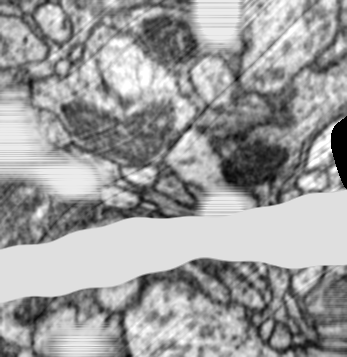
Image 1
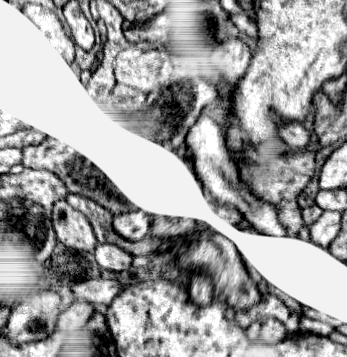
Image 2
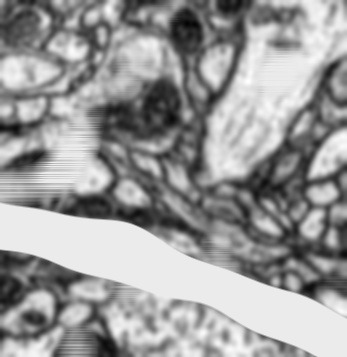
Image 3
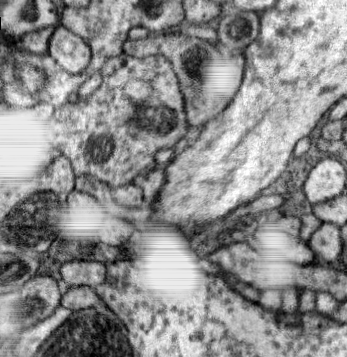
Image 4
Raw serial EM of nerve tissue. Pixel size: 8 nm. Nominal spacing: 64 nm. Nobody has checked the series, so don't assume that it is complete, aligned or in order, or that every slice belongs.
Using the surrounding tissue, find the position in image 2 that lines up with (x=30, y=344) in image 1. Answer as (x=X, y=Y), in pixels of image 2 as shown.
(x=10, y=326)

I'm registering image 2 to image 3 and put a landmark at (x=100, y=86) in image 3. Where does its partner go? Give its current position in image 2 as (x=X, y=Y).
(x=104, y=93)

